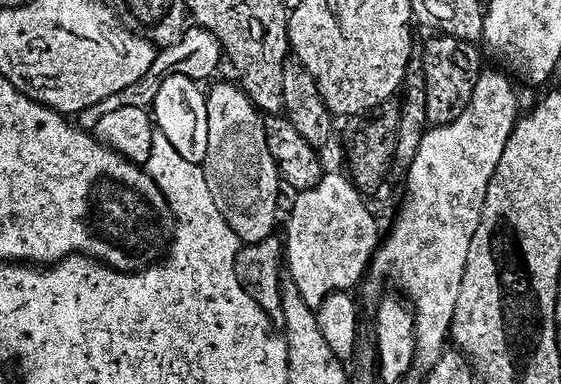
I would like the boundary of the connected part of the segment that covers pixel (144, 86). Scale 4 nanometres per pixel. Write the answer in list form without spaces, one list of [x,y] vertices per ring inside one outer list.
[[[190,28],[185,31],[183,40],[179,40],[179,44],[164,47],[158,53],[155,64],[151,64],[151,68],[147,71],[147,76],[143,76],[143,80],[131,84],[131,88],[123,88],[123,92],[119,92],[115,96],[107,96],[107,100],[103,100],[99,104],[87,108],[82,114],[76,115],[76,125],[80,129],[93,132],[96,131],[99,120],[103,120],[103,116],[108,116],[109,113],[115,112],[118,108],[152,107],[163,80],[167,80],[171,76],[187,76],[192,82],[205,84],[205,81],[220,68],[221,62],[223,66],[221,41],[209,30]]]

